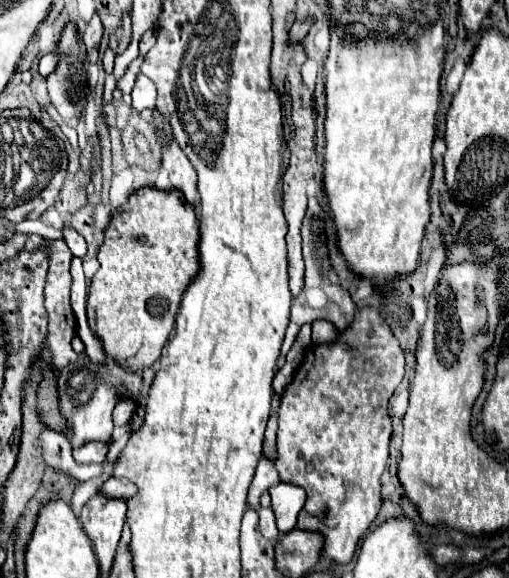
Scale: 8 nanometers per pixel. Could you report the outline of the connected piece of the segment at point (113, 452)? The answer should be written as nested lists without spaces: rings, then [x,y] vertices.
[[[126,425],[126,427],[116,427],[116,431],[114,431],[114,435],[112,435],[112,441],[110,441],[110,453],[108,453],[108,459],[114,459],[114,457],[122,451],[122,447],[124,447],[126,441],[128,441],[128,437],[130,437],[128,425]]]

